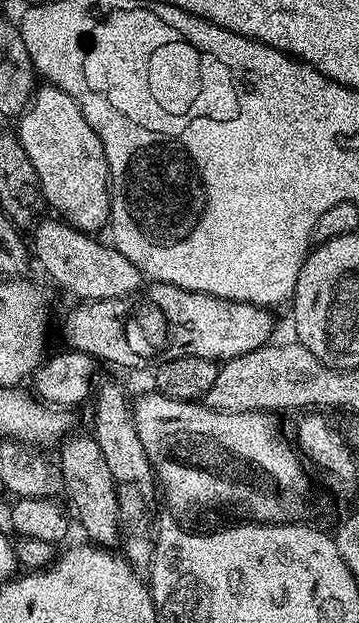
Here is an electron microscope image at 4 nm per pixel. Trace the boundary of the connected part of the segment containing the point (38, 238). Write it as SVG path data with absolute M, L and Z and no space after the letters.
M61 218L39 219L32 228L32 256L42 263L42 268L63 288L82 302L91 300L121 300L130 298L143 287L142 271L124 254L120 254L109 243L101 244L98 238L91 238L73 224Z

